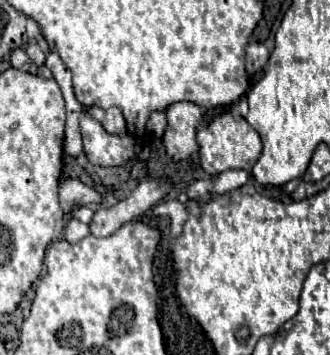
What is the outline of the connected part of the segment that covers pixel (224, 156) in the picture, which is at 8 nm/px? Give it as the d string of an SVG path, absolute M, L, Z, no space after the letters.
M228 111L214 117L206 126L199 128L197 132L200 163L202 169L210 175L218 175L228 169L246 169L250 171L258 157L262 155L262 141L260 135L248 125L246 119L234 119Z

